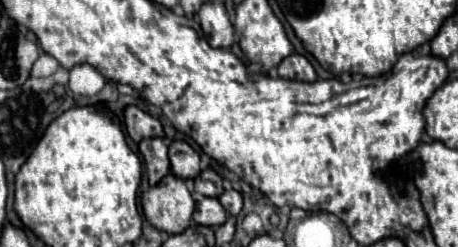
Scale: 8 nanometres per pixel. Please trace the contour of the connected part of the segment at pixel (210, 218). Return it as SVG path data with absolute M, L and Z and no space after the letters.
M204 197L196 205L196 211L194 211L194 221L198 225L206 225L206 227L218 227L226 221L226 217L228 215L216 197Z

